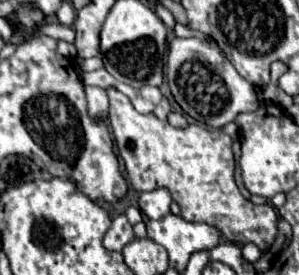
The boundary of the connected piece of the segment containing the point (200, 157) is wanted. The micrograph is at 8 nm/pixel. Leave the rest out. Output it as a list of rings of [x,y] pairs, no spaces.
[[[108,88],[108,98],[110,98],[110,126],[112,126],[112,132],[116,138],[118,154],[124,160],[124,168],[128,172],[130,184],[136,190],[148,192],[148,190],[156,190],[156,188],[164,186],[170,190],[172,200],[178,202],[182,218],[186,218],[188,222],[212,224],[230,242],[240,242],[240,244],[254,242],[262,252],[270,248],[270,244],[274,242],[274,236],[276,236],[278,216],[270,204],[256,206],[240,194],[240,190],[234,182],[234,154],[232,154],[232,140],[228,134],[224,134],[222,130],[214,132],[202,122],[190,123],[186,130],[174,128],[168,122],[158,120],[154,114],[136,112],[132,108],[132,102],[128,100],[128,96],[124,96],[116,88]]]

